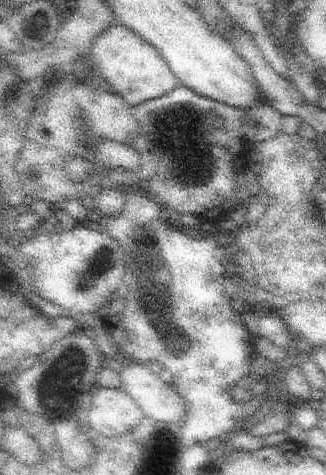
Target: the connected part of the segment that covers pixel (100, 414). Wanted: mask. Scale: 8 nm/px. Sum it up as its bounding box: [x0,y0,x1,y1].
[88,387,142,436]

